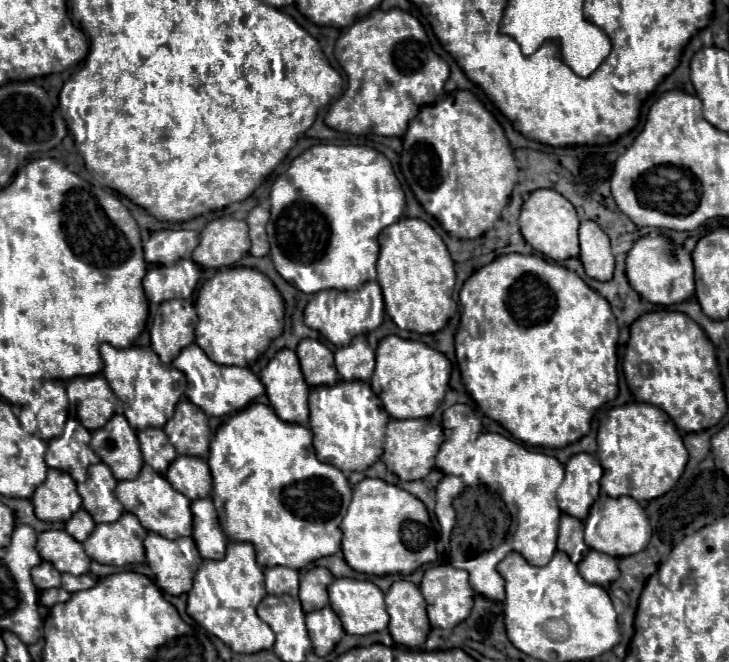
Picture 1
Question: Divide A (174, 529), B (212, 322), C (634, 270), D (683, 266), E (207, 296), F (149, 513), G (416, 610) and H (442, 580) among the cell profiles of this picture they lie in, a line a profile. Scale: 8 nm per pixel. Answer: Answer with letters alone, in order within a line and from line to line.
A F
B E
C D
G
H

